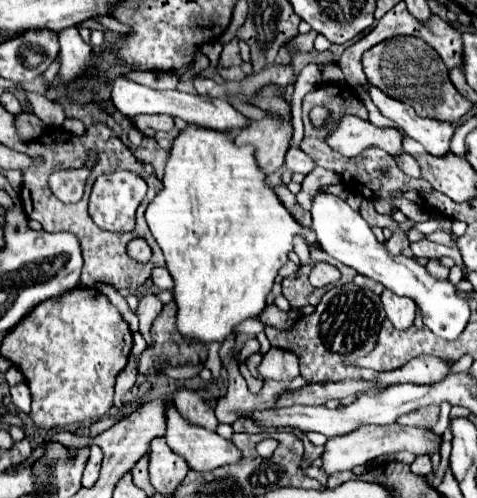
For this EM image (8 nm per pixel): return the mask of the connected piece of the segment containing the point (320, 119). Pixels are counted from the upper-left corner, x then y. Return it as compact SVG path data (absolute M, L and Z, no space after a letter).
M315 106L310 112L310 119L314 127L320 128L328 120L328 110L324 106Z

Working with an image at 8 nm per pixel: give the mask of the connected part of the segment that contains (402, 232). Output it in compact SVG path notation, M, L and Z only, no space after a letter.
M408 222L408 224L400 224L400 230L394 232L390 240L384 242L384 246L386 246L386 250L388 250L390 254L398 256L404 248L410 246L410 242L408 242L408 238L406 238L406 230L410 230L410 226L412 226L412 222Z

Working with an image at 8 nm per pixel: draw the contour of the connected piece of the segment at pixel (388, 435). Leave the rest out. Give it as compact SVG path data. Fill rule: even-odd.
M368 424L368 426L356 428L350 434L330 438L324 446L324 452L322 452L320 470L326 476L332 476L334 472L346 472L346 470L352 470L354 466L376 460L382 454L396 454L396 452L402 452L402 450L408 450L408 452L418 456L418 454L432 454L436 448L440 448L440 440L434 438L424 428L410 428L410 426L400 426L400 424L392 424L392 426Z

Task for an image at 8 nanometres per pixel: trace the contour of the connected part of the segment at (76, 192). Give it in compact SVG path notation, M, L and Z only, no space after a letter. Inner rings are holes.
M94 158L88 160L88 166L81 169L59 170L49 177L50 189L64 203L76 203L84 194L88 168L94 164Z

